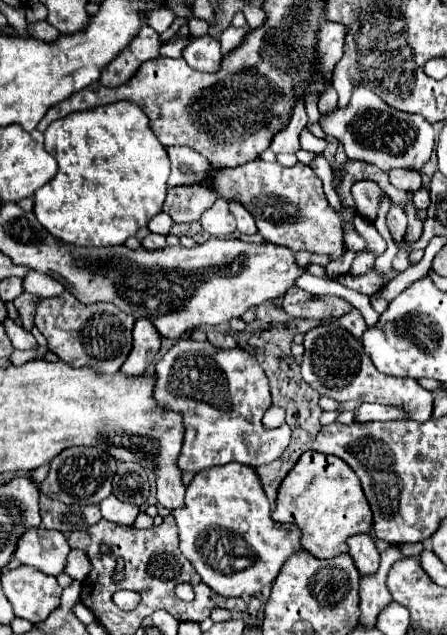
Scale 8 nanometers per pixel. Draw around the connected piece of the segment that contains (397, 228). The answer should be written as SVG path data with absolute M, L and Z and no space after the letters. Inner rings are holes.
M399 203L391 205L391 209L387 213L387 227L389 227L389 231L397 243L403 241L403 235L407 229L407 215L405 215L403 205L399 205Z

